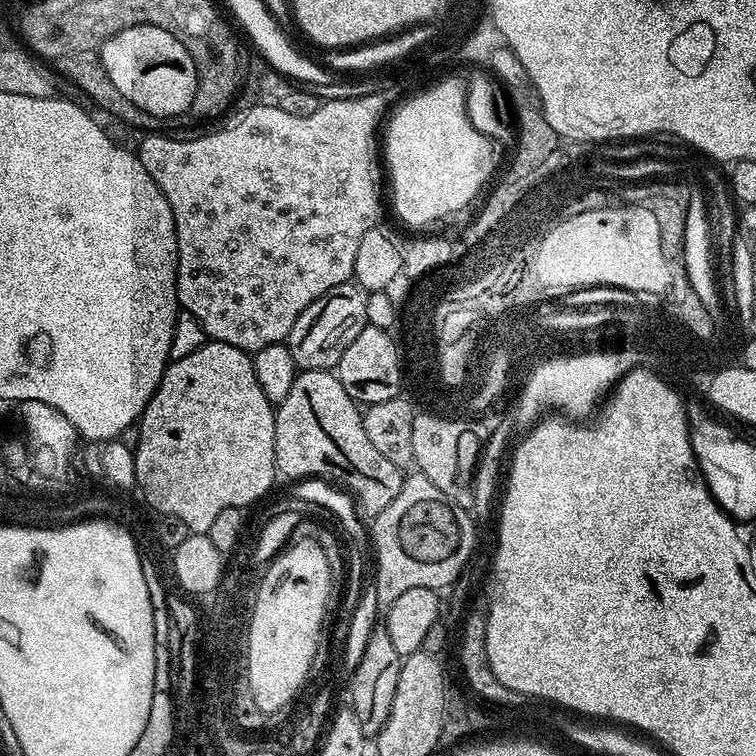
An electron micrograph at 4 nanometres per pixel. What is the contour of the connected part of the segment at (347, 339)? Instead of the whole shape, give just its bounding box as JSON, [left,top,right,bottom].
[286,282,368,372]

